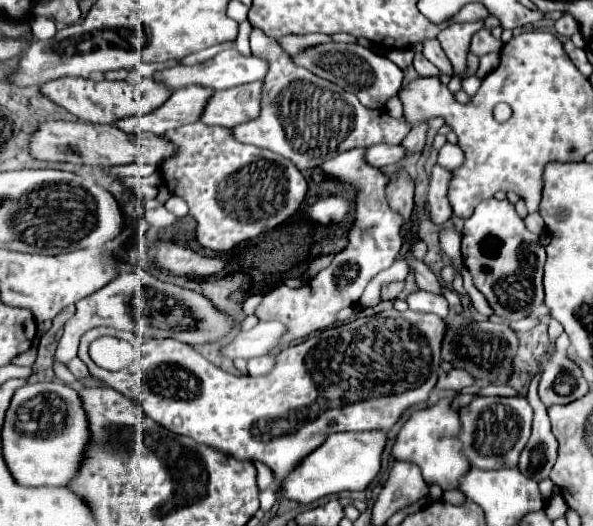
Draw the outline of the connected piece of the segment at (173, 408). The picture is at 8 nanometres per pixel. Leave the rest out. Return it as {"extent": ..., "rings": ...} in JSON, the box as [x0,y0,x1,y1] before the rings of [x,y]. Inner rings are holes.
{"extent":[78,309,444,483],"rings":[[[392,309],[390,313],[346,321],[332,329],[320,331],[300,345],[282,349],[276,355],[272,371],[260,377],[230,375],[206,361],[190,345],[176,339],[144,339],[140,335],[116,331],[110,327],[90,329],[80,339],[78,357],[86,363],[92,377],[104,381],[122,395],[132,397],[136,403],[142,403],[146,415],[168,431],[186,435],[196,443],[214,447],[236,459],[260,459],[274,471],[276,483],[280,483],[298,465],[298,461],[320,447],[328,435],[338,431],[388,431],[404,409],[426,401],[438,379],[442,335],[444,321],[438,315],[414,311],[398,313]],[[102,335],[114,335],[132,341],[132,347],[138,353],[138,361],[116,373],[96,367],[96,363],[88,357],[88,345]]]}

